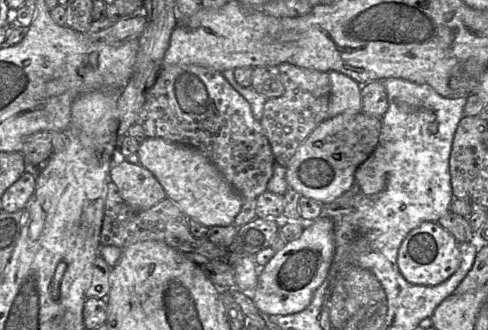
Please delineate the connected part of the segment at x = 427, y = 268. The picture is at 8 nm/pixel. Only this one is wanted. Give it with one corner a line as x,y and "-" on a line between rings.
424,222
403,240
397,265
404,279
415,286
435,287
449,281
459,270
460,253
454,238
439,223

